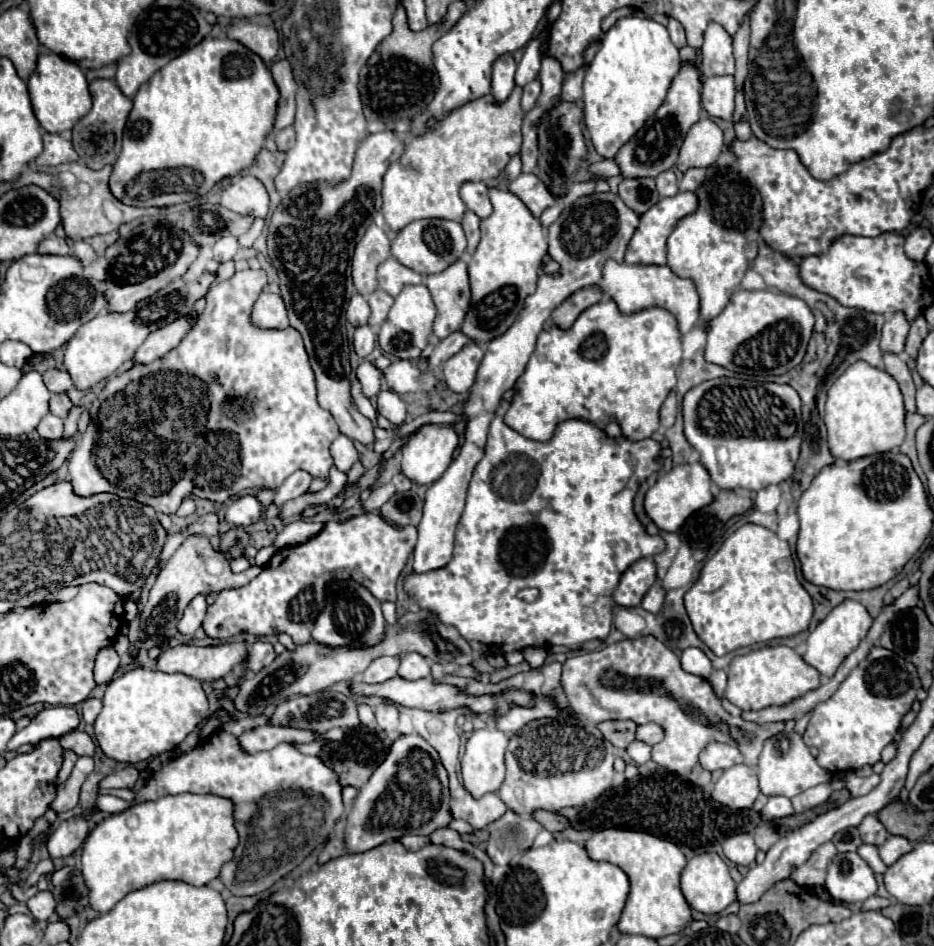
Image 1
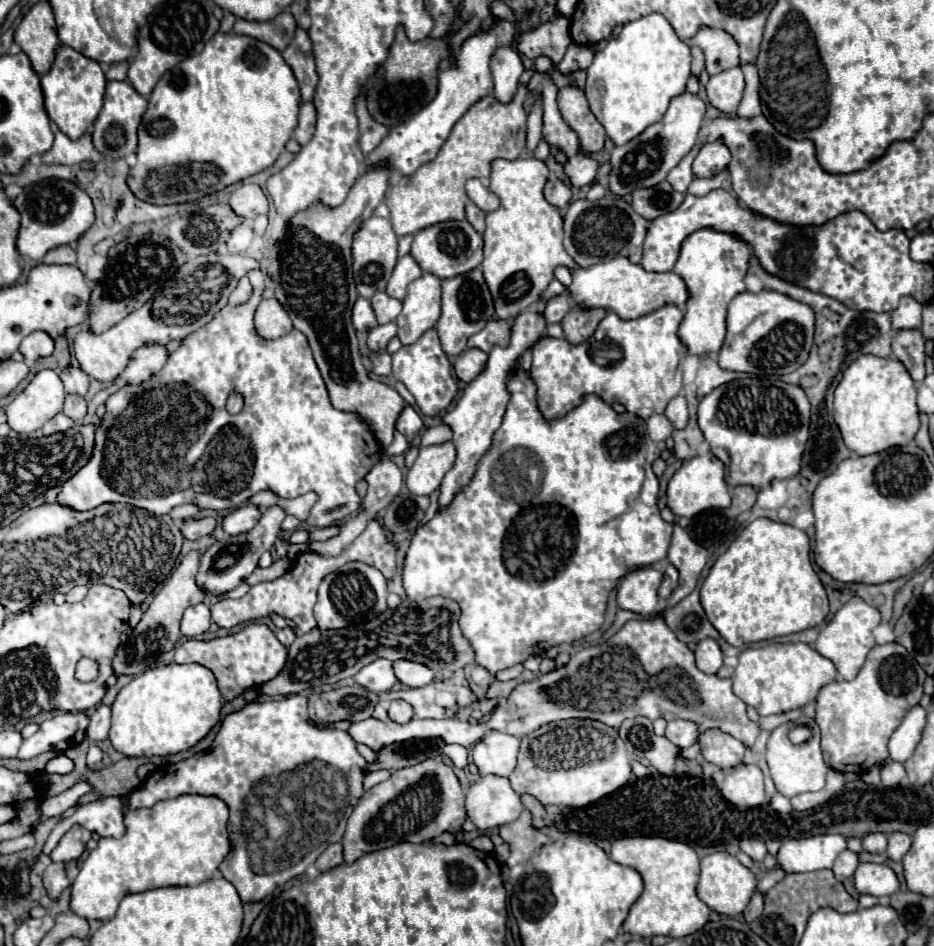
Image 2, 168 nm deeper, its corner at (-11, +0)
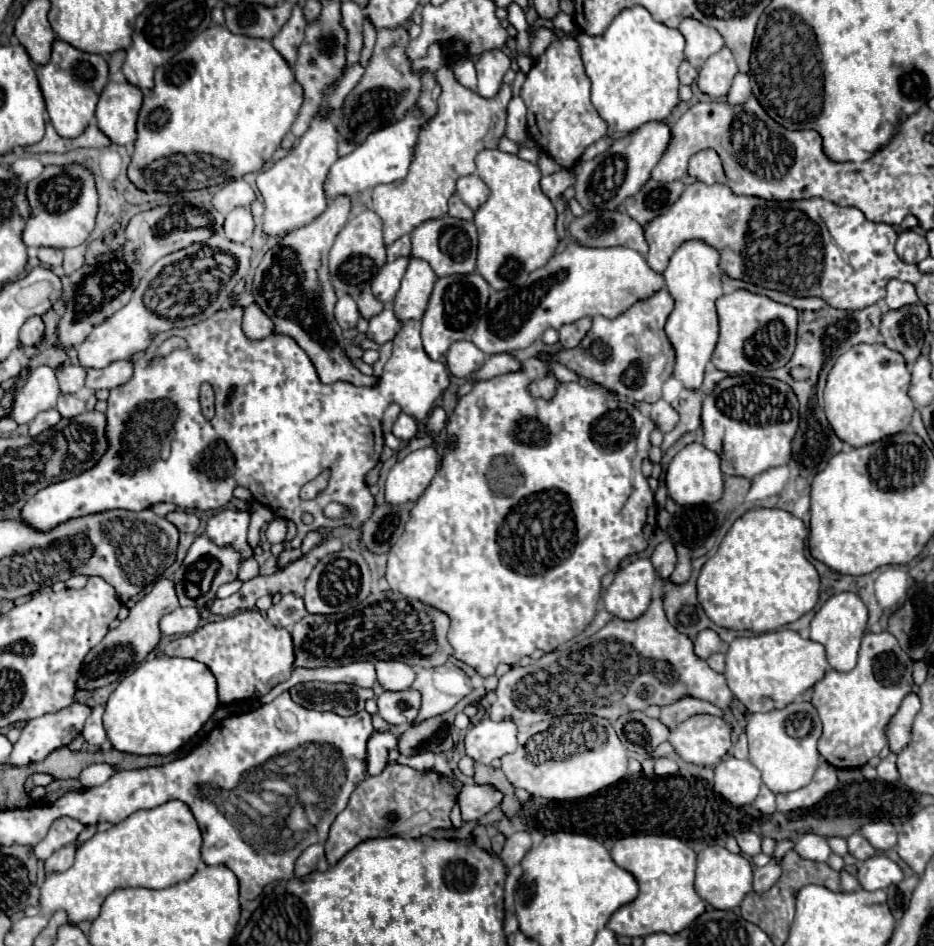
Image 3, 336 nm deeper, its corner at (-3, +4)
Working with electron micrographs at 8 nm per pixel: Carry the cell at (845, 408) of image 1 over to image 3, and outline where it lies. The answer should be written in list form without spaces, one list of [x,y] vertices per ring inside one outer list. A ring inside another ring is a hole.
[[[857,344],[841,354],[829,372],[825,386],[825,416],[831,422],[835,434],[853,448],[873,444],[881,438],[905,432],[913,416],[913,400],[907,396],[911,374],[899,352],[889,350],[885,344]]]

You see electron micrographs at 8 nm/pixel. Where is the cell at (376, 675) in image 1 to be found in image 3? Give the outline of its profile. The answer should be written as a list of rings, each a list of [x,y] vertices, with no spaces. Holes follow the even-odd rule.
[[[351,662],[347,666],[337,666],[337,668],[319,668],[319,670],[307,670],[299,668],[291,674],[291,678],[283,684],[277,684],[271,692],[267,692],[261,702],[271,702],[275,700],[281,692],[289,690],[295,684],[301,682],[311,682],[311,680],[321,680],[321,682],[345,682],[345,684],[355,684],[359,688],[373,688],[377,682],[377,672],[373,662]]]

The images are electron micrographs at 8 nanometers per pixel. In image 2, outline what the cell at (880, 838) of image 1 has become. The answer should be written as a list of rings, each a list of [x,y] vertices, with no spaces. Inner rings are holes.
[[[867,834],[863,838],[863,850],[869,854],[885,854],[887,836],[885,834]]]

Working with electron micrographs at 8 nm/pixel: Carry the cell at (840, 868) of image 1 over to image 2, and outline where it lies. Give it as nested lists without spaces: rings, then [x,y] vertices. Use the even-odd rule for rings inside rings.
[[[859,864],[855,870],[855,888],[859,894],[891,896],[899,890],[901,882],[887,864]]]

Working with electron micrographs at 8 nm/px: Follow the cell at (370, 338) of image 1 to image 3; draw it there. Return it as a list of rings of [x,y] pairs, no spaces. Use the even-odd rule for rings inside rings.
[[[385,308],[381,314],[373,316],[369,320],[369,330],[367,330],[367,338],[377,342],[377,344],[385,344],[389,340],[395,338],[397,330],[401,328],[401,322],[395,318],[391,308]]]

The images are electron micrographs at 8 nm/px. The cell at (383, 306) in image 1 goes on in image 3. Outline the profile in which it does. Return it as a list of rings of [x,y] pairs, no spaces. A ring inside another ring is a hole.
[[[371,292],[361,294],[361,296],[357,298],[357,306],[359,306],[359,312],[361,312],[361,316],[363,316],[365,320],[377,316],[377,314],[385,308],[385,304],[383,304],[381,300],[377,300]]]

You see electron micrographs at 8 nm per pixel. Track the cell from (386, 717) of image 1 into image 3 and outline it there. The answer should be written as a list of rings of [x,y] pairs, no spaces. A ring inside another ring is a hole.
[[[415,690],[383,692],[377,698],[379,714],[387,724],[413,724],[419,712],[421,696]]]

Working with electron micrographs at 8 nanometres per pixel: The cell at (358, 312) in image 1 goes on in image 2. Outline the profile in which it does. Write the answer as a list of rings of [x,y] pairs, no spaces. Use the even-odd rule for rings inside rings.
[[[357,298],[355,306],[353,306],[351,320],[353,320],[355,330],[371,330],[373,326],[377,326],[377,320],[375,320],[375,314],[373,314],[373,308],[371,308],[369,300]]]

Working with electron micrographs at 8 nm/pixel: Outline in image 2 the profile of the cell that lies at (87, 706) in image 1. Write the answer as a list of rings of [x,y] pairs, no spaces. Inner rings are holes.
[[[99,706],[95,714],[91,716],[91,724],[87,728],[87,738],[89,742],[101,742],[109,734],[109,722],[111,722],[111,708],[109,706]]]

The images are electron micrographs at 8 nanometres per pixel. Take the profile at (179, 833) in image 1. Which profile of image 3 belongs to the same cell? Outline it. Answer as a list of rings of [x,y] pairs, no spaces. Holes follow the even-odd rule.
[[[169,800],[153,810],[139,810],[131,814],[125,822],[111,826],[105,832],[97,832],[87,840],[75,854],[75,862],[67,872],[47,874],[45,884],[41,886],[41,908],[45,914],[55,914],[57,910],[67,910],[69,922],[77,924],[83,920],[95,920],[101,912],[105,898],[117,888],[169,888],[179,882],[193,878],[201,862],[201,828],[193,818],[193,812],[181,800]]]

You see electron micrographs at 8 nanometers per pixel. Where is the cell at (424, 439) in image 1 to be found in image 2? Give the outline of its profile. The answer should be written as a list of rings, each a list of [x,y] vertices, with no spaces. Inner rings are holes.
[[[445,442],[439,446],[423,446],[417,454],[415,464],[407,472],[407,488],[415,496],[429,496],[435,492],[447,474],[447,470],[453,466],[455,450],[453,442]]]

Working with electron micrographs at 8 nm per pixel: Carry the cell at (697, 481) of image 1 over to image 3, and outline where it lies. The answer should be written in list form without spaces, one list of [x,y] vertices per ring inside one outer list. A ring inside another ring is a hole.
[[[689,444],[677,456],[671,460],[667,468],[667,480],[665,480],[669,498],[679,506],[691,506],[691,504],[709,504],[717,502],[723,496],[723,474],[719,468],[719,456],[711,450],[707,450],[703,444]]]

